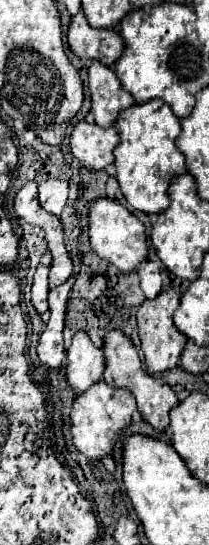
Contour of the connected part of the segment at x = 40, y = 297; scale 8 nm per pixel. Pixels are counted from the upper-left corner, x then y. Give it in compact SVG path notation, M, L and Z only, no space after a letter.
M38 266L32 284L32 306L36 308L38 314L44 314L48 310L46 298L48 298L48 266Z

